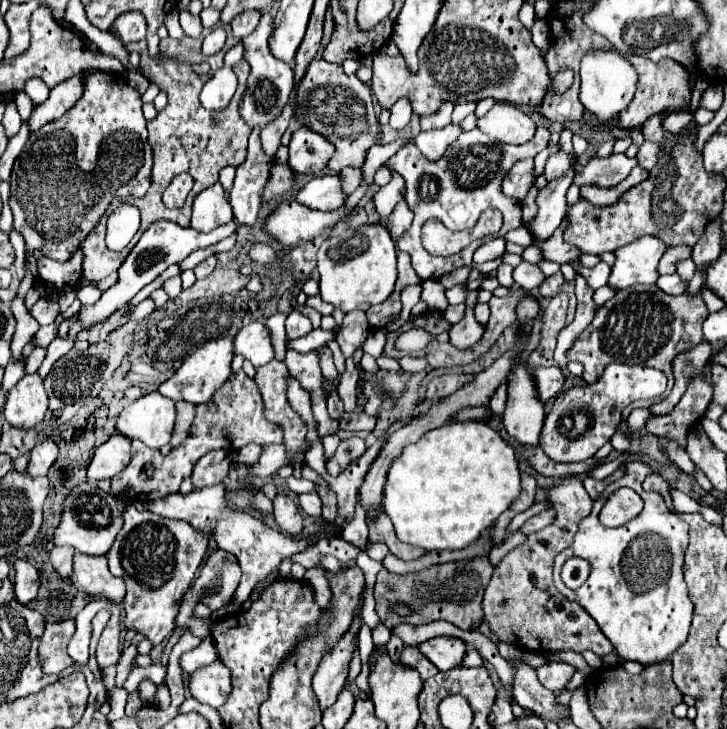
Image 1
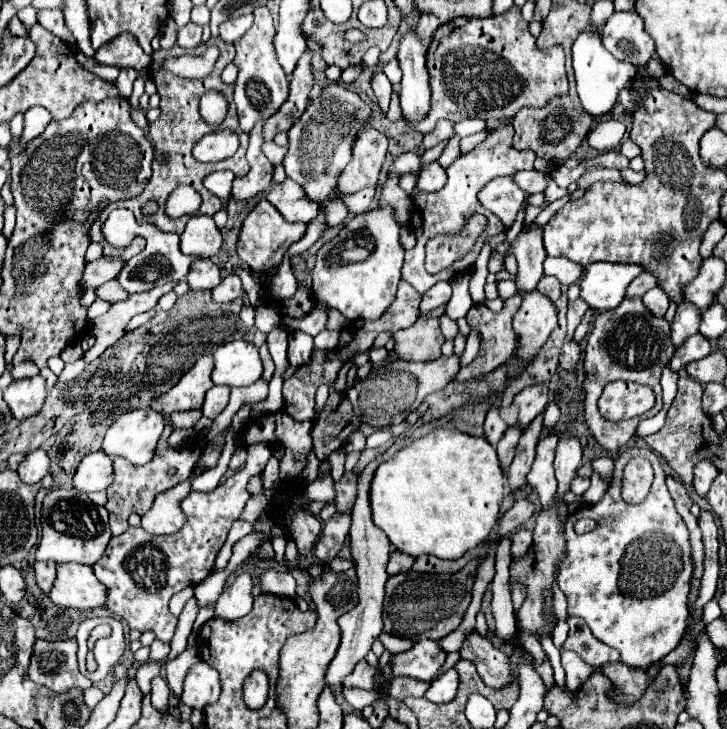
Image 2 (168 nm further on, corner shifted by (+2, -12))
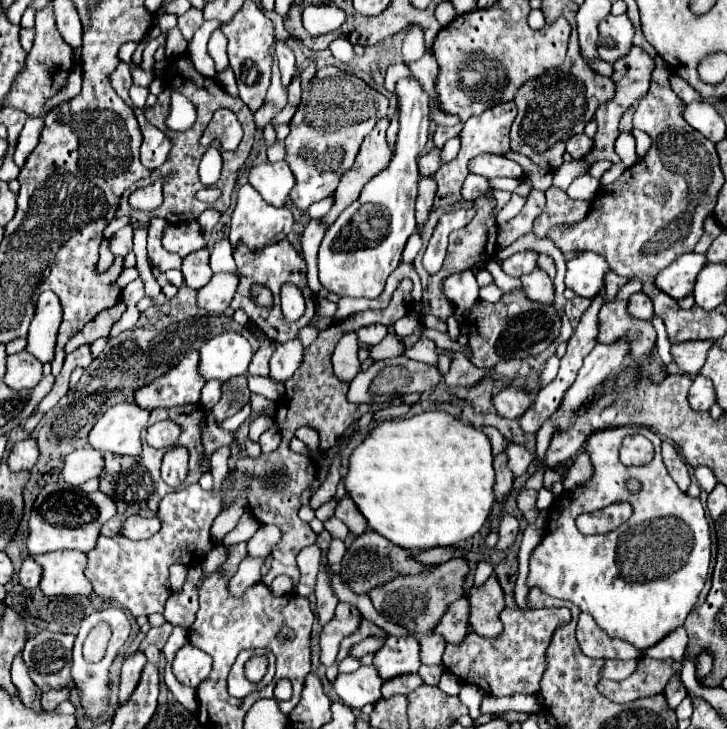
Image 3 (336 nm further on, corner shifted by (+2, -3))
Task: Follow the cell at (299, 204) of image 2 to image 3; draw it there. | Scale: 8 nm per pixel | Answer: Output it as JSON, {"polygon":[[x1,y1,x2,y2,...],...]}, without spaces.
{"polygon":[[286,161,278,163,262,163,250,169,252,187,274,207,284,207,288,203,288,195,296,185,296,179]]}

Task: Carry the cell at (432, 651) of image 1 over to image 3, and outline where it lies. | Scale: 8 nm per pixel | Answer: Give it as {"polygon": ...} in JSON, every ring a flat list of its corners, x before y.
{"polygon":[[416,635,388,637,384,647,376,653,374,665,382,679,392,679,406,673,416,673,420,663,420,643]]}

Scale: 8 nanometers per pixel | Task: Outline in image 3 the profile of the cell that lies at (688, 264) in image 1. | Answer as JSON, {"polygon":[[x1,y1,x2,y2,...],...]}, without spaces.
{"polygon":[[654,317,652,319,656,331,658,331,658,341,656,341,656,351,662,359,664,365,668,365,672,361,672,355,670,355,670,341,668,341,668,333,666,333,666,327,664,327,664,321,660,317]]}

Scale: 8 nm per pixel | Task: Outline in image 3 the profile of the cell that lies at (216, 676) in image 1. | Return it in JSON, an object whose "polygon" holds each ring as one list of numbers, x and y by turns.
{"polygon":[[184,645,172,663,172,671,182,685,198,687,212,671,212,657,194,645]]}

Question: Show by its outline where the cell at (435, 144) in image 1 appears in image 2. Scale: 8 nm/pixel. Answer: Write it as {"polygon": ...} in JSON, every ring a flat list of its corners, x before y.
{"polygon":[[432,162,428,168,422,170,416,188,410,192,410,198,416,198,422,192,438,192,446,184,446,172,438,162]]}

